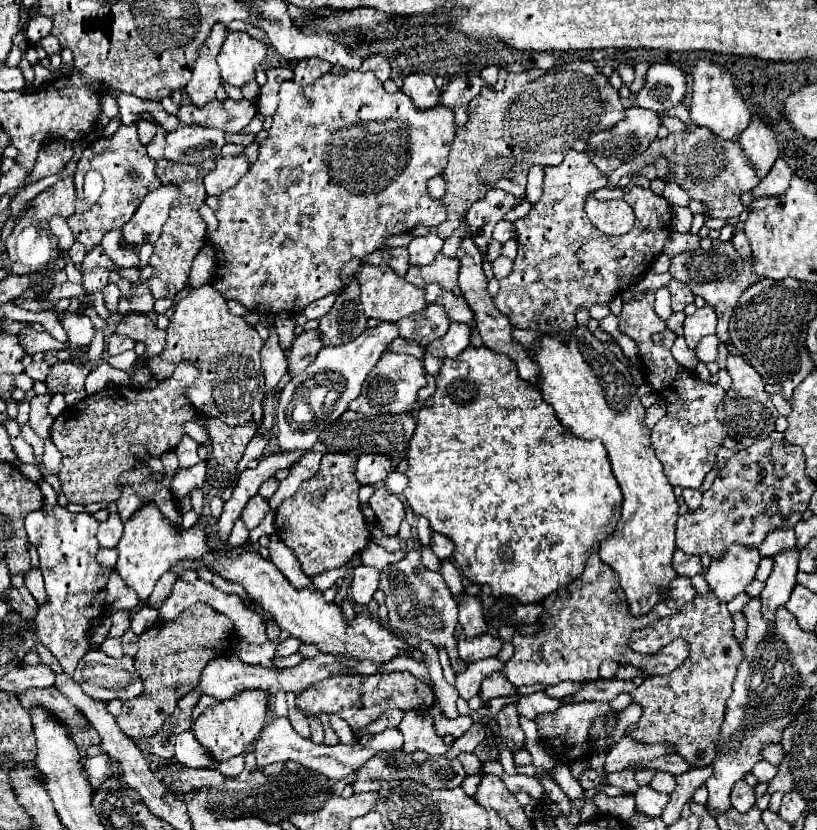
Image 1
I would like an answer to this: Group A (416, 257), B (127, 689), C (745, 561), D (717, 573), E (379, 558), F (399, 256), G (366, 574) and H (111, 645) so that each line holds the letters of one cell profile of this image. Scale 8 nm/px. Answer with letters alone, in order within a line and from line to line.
A
B
C D
E
F
G
H

